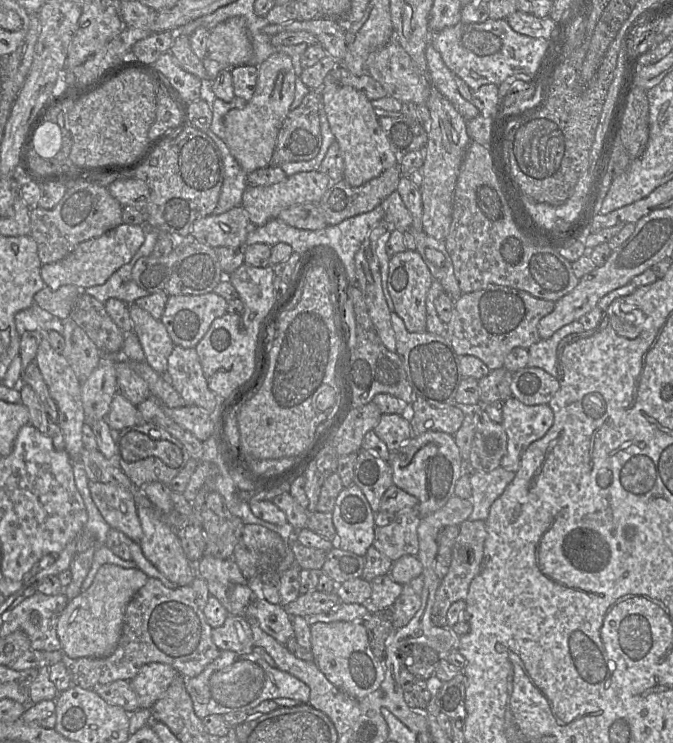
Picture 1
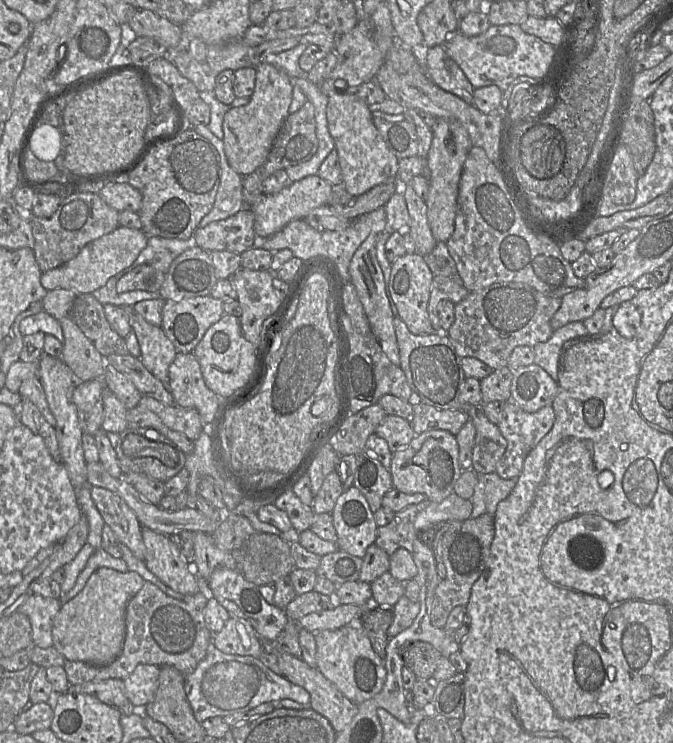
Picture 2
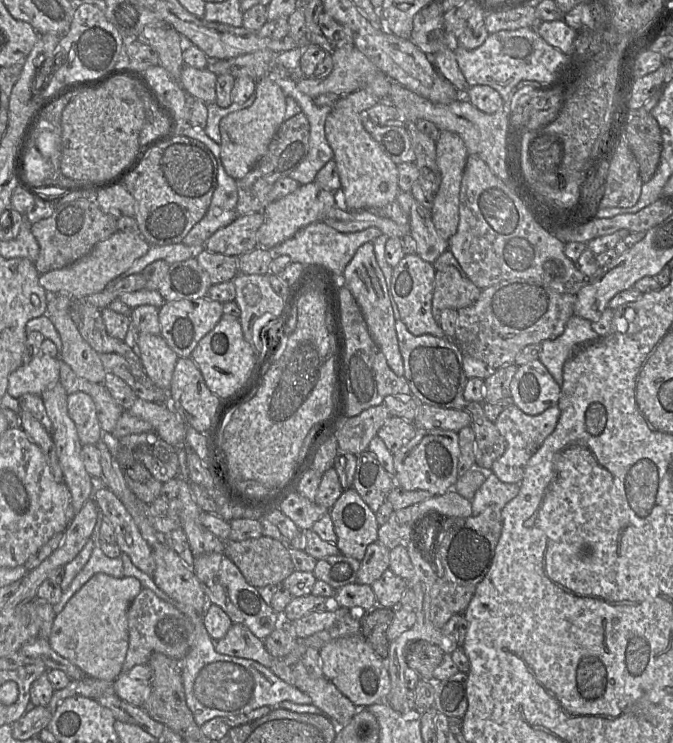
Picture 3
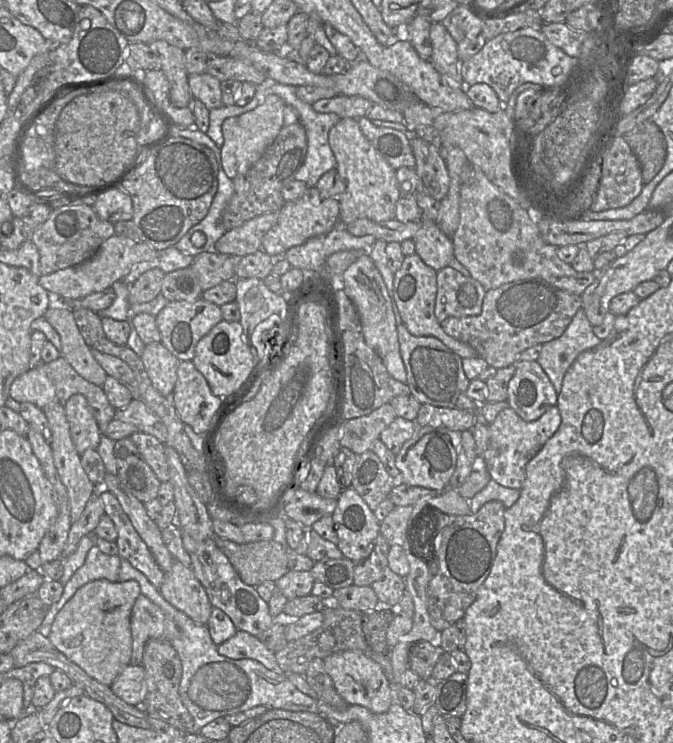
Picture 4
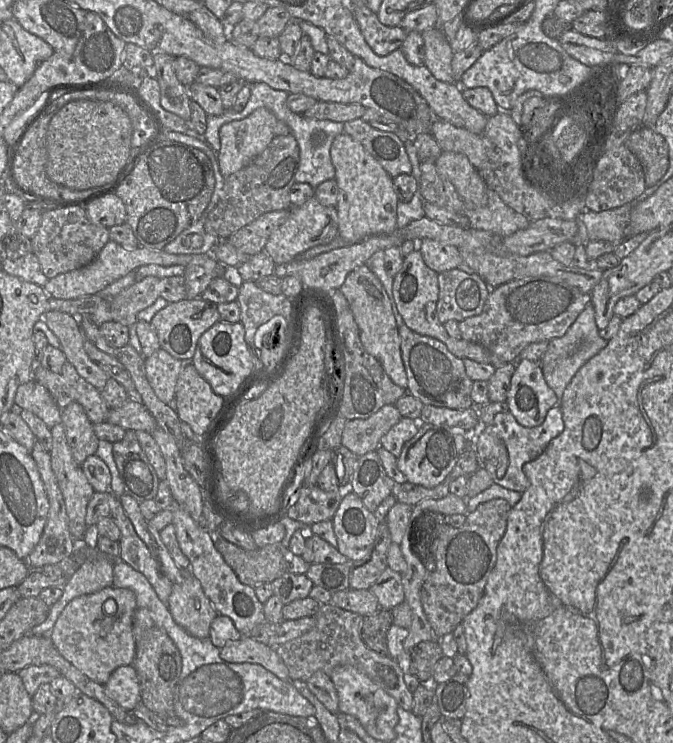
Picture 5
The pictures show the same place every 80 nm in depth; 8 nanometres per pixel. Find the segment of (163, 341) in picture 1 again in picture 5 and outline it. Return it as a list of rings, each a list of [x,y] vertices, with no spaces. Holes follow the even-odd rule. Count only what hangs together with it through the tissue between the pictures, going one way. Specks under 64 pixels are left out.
[[[160,348],[145,361],[146,376],[156,396],[165,404],[173,405],[176,383],[183,362]]]

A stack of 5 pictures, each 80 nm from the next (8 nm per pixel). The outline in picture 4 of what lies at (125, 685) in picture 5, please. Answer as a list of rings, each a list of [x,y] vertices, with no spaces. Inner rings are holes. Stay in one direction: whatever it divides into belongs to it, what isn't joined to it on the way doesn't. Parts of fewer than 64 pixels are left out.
[[[128,665],[110,686],[121,700],[141,706],[145,698],[145,670],[142,665]]]

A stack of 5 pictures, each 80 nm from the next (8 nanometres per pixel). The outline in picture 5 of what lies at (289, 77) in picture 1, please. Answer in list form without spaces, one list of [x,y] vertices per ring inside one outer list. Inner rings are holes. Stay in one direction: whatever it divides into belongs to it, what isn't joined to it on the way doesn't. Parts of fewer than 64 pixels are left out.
[[[260,107],[242,120],[224,124],[220,128],[221,148],[217,153],[222,175],[227,178],[259,156],[275,138],[274,129],[277,123],[278,119],[270,110]]]

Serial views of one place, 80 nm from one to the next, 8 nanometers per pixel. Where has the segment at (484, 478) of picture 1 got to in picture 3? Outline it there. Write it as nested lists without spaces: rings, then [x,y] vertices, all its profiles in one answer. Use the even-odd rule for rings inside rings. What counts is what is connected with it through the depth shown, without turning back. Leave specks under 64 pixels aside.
[[[491,473],[471,500],[472,516],[477,516],[489,506],[502,509],[520,490],[519,483],[506,483]]]

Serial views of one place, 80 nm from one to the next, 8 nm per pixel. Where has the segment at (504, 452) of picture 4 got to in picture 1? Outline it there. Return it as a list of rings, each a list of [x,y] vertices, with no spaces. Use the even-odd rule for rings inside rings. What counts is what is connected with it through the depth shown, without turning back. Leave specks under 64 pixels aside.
[[[514,396],[505,400],[502,426],[508,444],[501,467],[516,473],[526,449],[547,433],[553,421],[553,410],[548,404],[526,405]]]

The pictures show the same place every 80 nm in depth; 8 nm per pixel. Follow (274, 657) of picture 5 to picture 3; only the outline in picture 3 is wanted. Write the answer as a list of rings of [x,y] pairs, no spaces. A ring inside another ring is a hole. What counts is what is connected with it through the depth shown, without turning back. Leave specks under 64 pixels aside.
[[[238,623],[232,624],[226,635],[215,641],[215,650],[219,654],[254,660],[267,668],[273,660],[263,640]]]

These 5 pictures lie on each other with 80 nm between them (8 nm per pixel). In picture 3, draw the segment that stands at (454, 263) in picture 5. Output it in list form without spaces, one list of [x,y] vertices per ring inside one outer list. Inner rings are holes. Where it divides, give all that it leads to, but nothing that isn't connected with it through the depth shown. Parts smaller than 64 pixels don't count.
[[[414,200],[410,211],[410,232],[417,244],[417,255],[424,261],[434,263],[438,257],[449,249],[448,240],[437,232],[431,210]]]

